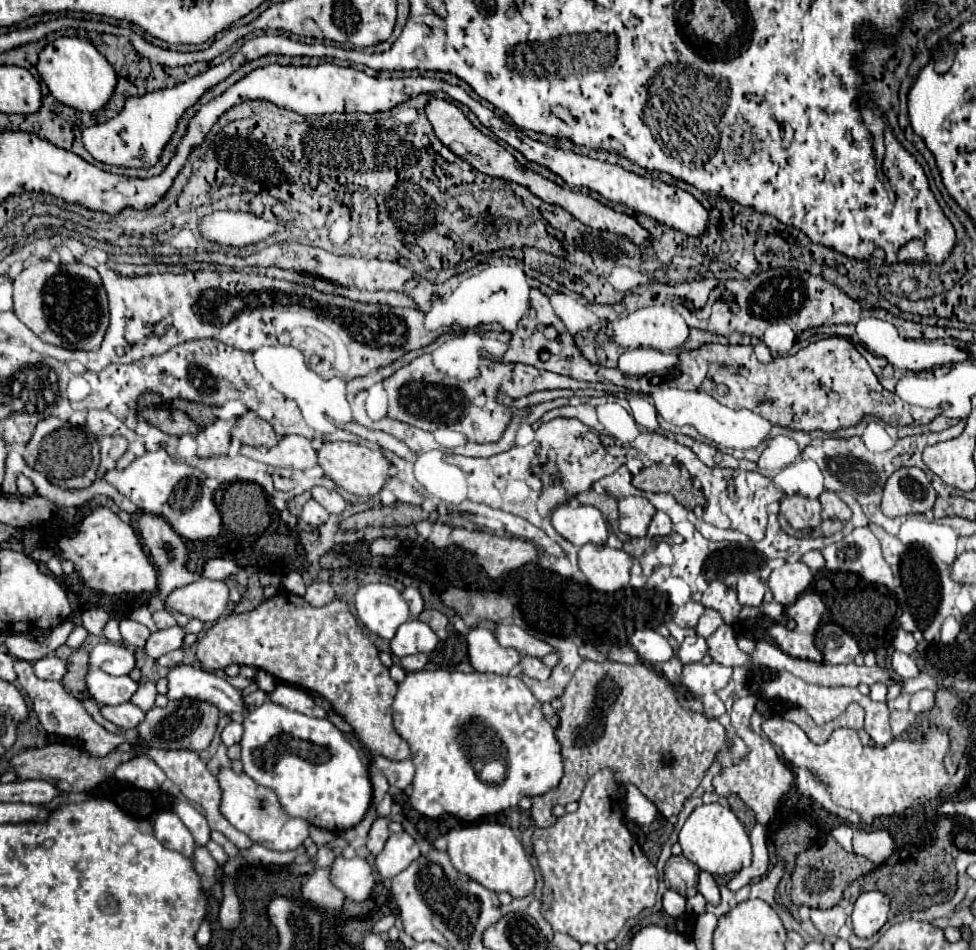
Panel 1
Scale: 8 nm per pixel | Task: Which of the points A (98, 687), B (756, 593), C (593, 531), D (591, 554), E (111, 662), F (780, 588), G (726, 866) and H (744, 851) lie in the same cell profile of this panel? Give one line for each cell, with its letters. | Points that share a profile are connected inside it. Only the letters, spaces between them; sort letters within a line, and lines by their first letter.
A
B
C
D
E
F
G H

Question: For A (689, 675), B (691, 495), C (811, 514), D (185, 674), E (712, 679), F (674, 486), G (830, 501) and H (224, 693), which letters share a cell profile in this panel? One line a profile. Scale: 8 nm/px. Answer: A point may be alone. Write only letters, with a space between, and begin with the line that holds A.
A E
B F
C
D H
G

